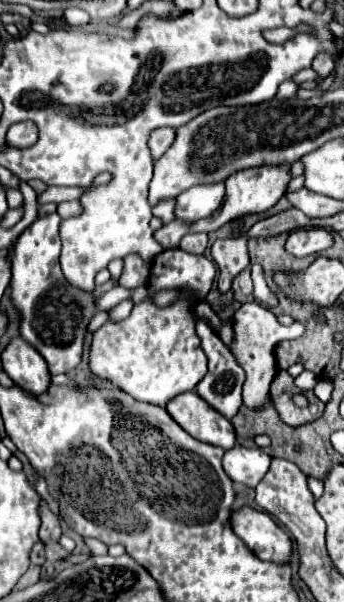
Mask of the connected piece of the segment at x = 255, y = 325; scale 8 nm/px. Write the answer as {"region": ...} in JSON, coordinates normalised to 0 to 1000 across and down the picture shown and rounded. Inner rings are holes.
{"region":[[[724,502],[724,505],[706,505],[689,518],[683,518],[683,528],[677,535],[672,532],[648,532],[642,535],[642,548],[637,548],[637,558],[648,565],[654,575],[672,575],[672,585],[683,588],[689,601],[706,608],[712,621],[718,621],[718,631],[706,638],[706,671],[712,674],[759,674],[765,671],[765,654],[782,654],[782,641],[788,641],[788,631],[799,628],[805,621],[805,601],[799,601],[799,591],[788,588],[788,578],[823,565],[852,565],[858,561],[858,538],[846,542],[823,542],[805,525],[794,522],[794,515],[782,515],[776,508],[765,505],[747,505],[747,502]]]}

